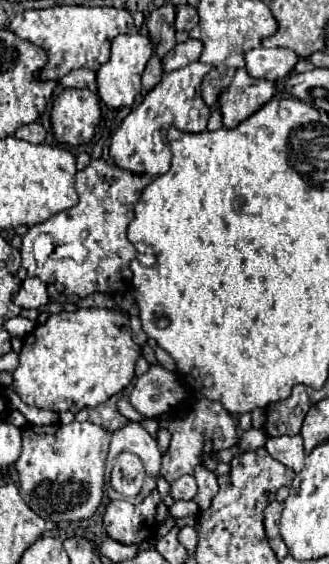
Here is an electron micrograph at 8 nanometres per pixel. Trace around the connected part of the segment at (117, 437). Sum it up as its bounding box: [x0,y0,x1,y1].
[105,422,161,504]

